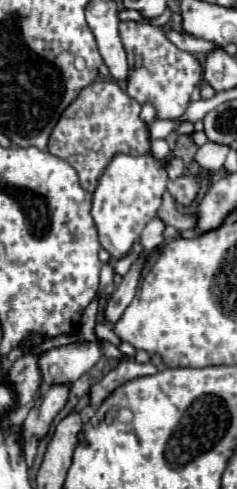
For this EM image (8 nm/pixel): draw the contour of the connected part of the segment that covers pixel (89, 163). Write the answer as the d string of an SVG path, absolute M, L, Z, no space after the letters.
M96 81L84 87L58 119L48 143L48 151L70 163L80 177L80 185L90 193L114 155L124 153L138 157L146 155L148 147L150 139L146 125L140 121L140 105L134 103L116 81Z

